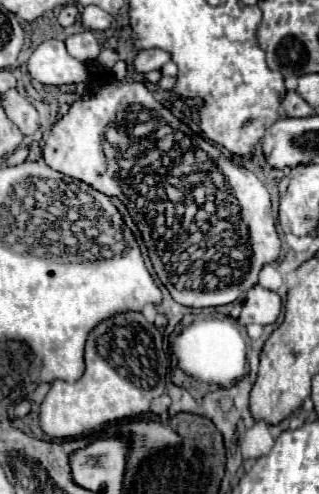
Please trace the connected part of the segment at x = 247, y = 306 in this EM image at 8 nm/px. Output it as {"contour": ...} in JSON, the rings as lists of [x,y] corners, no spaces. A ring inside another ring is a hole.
{"contour":[[[254,285],[246,293],[238,323],[240,325],[250,325],[250,323],[268,325],[268,323],[274,323],[280,315],[280,309],[282,309],[282,301],[280,301],[278,293],[262,289],[260,285]]]}

